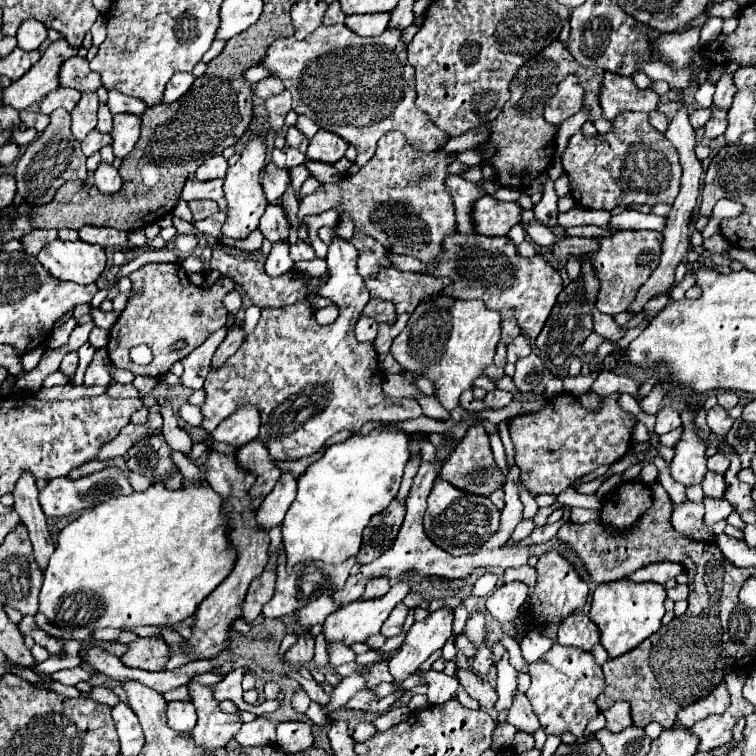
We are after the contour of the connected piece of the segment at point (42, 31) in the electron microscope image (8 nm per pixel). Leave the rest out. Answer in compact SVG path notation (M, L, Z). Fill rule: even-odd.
M26 18L18 28L18 48L36 50L46 40L46 26L34 18Z

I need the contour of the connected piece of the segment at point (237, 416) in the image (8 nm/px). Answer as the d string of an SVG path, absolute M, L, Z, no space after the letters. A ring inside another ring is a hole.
M246 404L244 408L238 408L236 412L232 412L232 416L222 420L218 428L212 432L212 438L216 442L240 448L258 436L258 428L260 428L258 408Z

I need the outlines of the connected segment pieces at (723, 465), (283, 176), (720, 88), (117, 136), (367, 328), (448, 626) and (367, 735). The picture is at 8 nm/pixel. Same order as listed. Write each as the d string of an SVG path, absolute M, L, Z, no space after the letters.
M716 452L714 456L710 456L710 458L708 458L708 470L712 470L712 472L724 474L728 466L730 466L730 460L728 460L722 452Z
M274 162L264 166L262 188L264 188L270 204L276 204L276 200L280 200L280 196L284 194L288 184L290 184L290 172L286 168L278 168Z
M724 72L722 76L720 76L720 80L716 82L716 94L714 94L714 104L718 104L718 106L722 106L722 108L730 108L730 104L732 104L732 98L734 98L734 94L736 94L736 86L734 86L734 82L732 82L732 74L728 74L728 72Z
M116 114L112 128L112 148L116 158L126 158L140 136L140 118L134 114Z
M362 316L356 324L356 340L358 342L374 342L376 328L378 328L376 320L372 320L370 316Z
M444 606L428 614L422 622L414 622L400 652L390 660L390 674L396 682L406 680L436 650L440 650L452 634L454 610Z
M358 722L358 724L354 726L354 730L352 730L352 738L354 738L354 742L366 742L366 740L370 740L376 732L378 732L378 730L376 730L376 726L374 726L372 722Z

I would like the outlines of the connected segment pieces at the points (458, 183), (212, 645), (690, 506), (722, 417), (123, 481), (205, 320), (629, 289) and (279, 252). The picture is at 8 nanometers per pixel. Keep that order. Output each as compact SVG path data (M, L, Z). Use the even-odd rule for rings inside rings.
M452 174L446 182L448 192L454 198L454 206L456 206L456 220L458 220L458 232L460 234L474 234L474 224L472 224L472 200L478 200L480 196L484 196L482 188L466 182L462 176Z
M212 448L208 452L208 460L204 466L206 466L204 478L208 480L208 484L216 492L220 492L224 498L228 498L228 502L226 502L226 514L230 516L228 536L236 548L238 558L236 558L236 566L226 576L224 584L220 584L220 588L216 588L216 592L212 592L212 596L208 596L208 600L204 600L204 604L200 604L200 608L196 610L194 622L192 622L192 636L188 640L184 640L180 648L170 646L170 660L166 664L166 670L176 670L176 668L180 668L188 662L194 662L194 660L216 658L230 646L230 642L232 642L230 628L232 628L234 620L238 620L242 616L242 604L244 604L248 586L254 578L258 578L262 574L264 566L268 564L270 536L268 536L268 530L264 530L256 524L256 508L252 506L252 500L248 496L252 484L256 482L256 476L252 476L252 472L240 468L234 454L222 454Z
M686 500L686 502L674 506L670 522L680 534L690 534L692 530L698 530L704 526L702 516L704 516L704 504Z
M714 406L712 410L708 410L708 428L718 434L718 436L726 436L728 430L732 428L734 420L728 416L728 412L720 406Z
M106 468L102 472L96 472L96 474L90 474L86 478L80 478L80 480L68 480L68 478L54 478L48 482L48 486L44 490L40 490L38 494L38 500L40 500L40 508L46 516L50 518L62 518L62 516L70 516L74 512L80 512L80 510L88 510L108 498L114 498L114 496L120 496L120 494L130 494L132 488L130 488L130 482L128 478L124 476L122 470L118 468Z
M146 264L146 266L140 266L136 272L132 272L130 280L134 288L142 290L142 294L132 298L126 304L124 312L112 326L110 342L108 342L108 356L116 368L126 368L134 374L154 376L154 378L164 376L174 362L186 358L214 330L226 324L226 308L222 306L222 298L230 290L236 288L236 284L224 276L220 276L210 286L210 290L198 288L188 280L188 274L180 264ZM196 310L200 310L200 316L196 316ZM180 338L184 338L188 346L184 350L172 352L170 346ZM138 344L146 344L154 352L154 360L148 366L138 366L128 358L128 352Z
M628 230L628 232L616 232L612 236L596 238L600 248L596 252L584 254L578 260L594 260L594 272L600 280L600 292L598 292L598 302L596 308L604 314L620 314L624 312L640 284L648 280L648 276L656 270L656 264L660 262L660 252L662 252L662 234L656 230Z
M288 242L272 244L272 252L264 262L264 272L268 272L268 276L280 276L284 272L290 272L292 266L294 262L288 256Z

